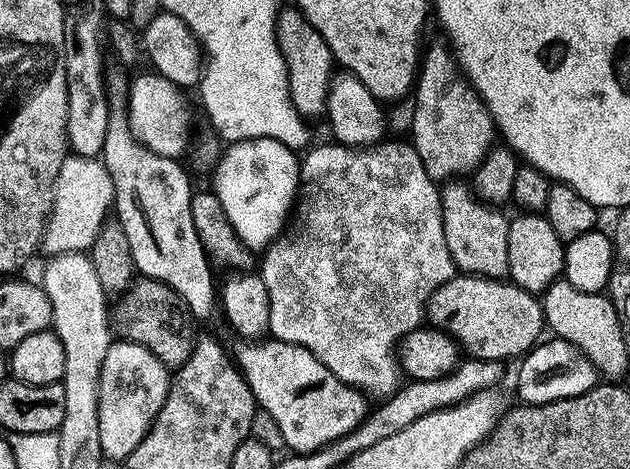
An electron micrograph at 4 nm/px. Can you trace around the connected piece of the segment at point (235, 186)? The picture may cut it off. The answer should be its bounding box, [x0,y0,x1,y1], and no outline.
[211,138,300,251]

